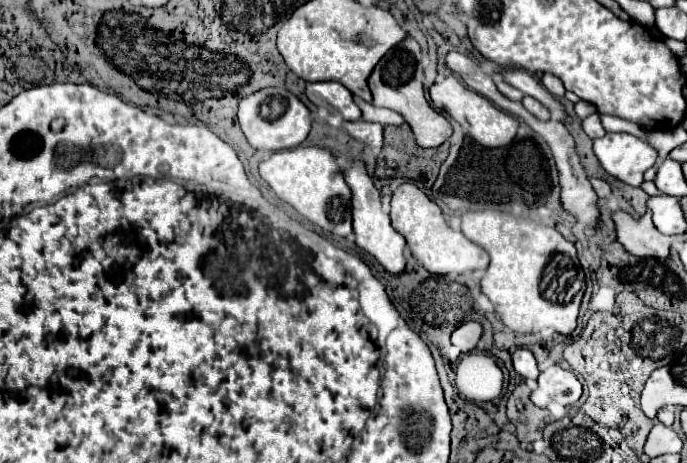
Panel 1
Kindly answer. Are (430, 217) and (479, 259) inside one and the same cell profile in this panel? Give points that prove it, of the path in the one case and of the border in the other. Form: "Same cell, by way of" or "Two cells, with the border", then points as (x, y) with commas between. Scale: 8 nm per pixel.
Same cell, by way of (453, 243)

